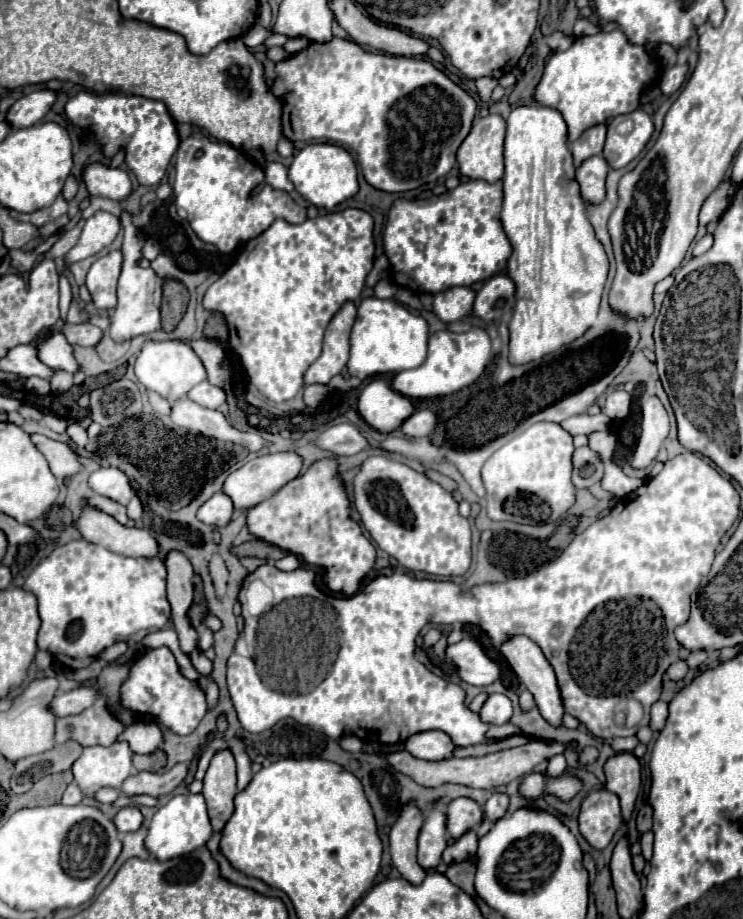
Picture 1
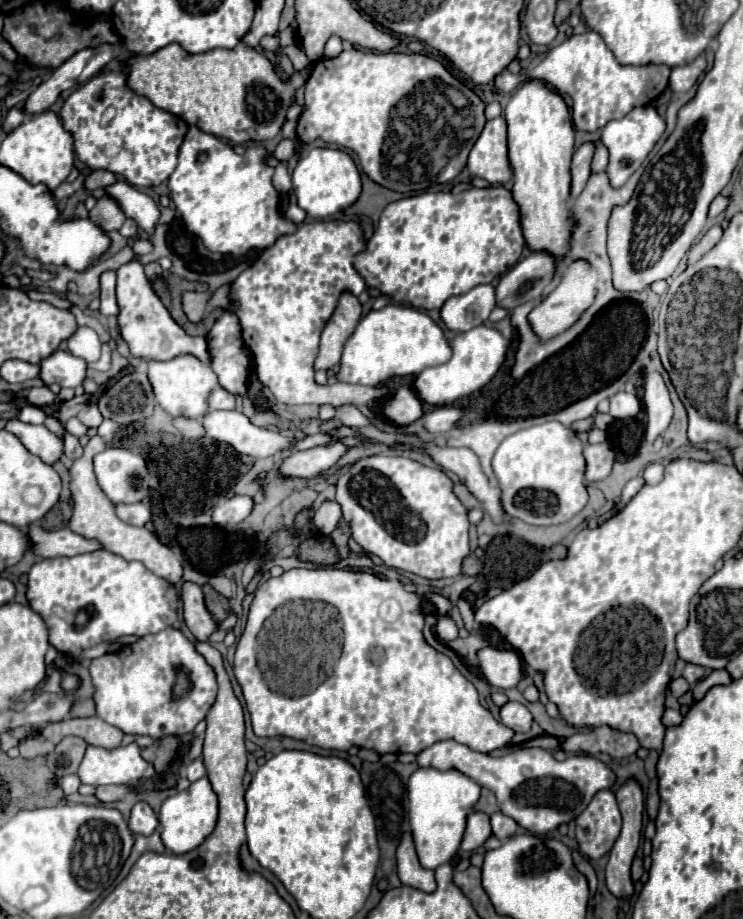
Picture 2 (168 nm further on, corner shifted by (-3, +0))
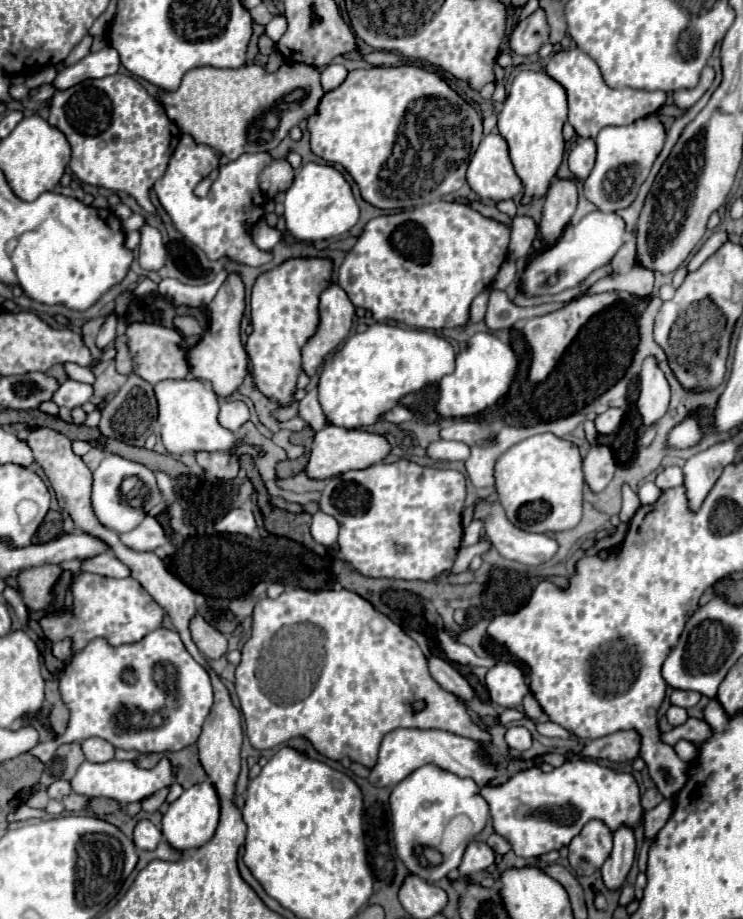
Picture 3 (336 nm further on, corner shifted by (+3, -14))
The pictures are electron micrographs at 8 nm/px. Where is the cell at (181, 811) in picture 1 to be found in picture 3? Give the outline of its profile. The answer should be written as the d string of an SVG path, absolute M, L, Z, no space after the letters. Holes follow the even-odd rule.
M205 780L201 784L191 786L175 802L169 804L169 810L161 820L161 832L173 850L179 850L185 854L189 850L203 846L215 834L217 822L219 822L219 798L213 784Z

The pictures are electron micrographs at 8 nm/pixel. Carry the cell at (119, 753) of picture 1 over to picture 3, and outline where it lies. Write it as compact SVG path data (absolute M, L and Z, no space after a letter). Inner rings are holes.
M163 758L151 770L143 770L143 768L135 766L135 762L119 762L119 760L109 760L103 764L83 762L79 766L77 774L71 778L71 788L75 794L83 794L89 798L105 796L105 798L119 800L121 804L129 804L129 802L139 802L139 800L151 796L153 792L169 786L173 782L173 774L175 774L175 768L171 766L171 762L167 758Z

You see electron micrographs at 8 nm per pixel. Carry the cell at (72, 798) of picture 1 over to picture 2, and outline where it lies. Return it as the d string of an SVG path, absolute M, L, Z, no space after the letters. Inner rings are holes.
M71 774L71 776L63 776L63 778L59 780L59 786L63 788L65 794L73 794L73 792L77 792L77 788L81 786L81 782L79 782L77 774Z

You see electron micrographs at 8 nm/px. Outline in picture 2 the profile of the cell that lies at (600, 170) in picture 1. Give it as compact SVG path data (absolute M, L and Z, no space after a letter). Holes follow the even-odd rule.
M603 142L595 144L595 154L591 160L591 170L593 172L603 172L607 168L607 148L603 146Z

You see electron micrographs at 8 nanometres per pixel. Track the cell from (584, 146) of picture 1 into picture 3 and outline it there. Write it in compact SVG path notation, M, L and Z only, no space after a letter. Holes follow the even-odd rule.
M559 180L551 186L545 198L543 218L539 224L539 230L543 232L547 242L553 242L563 234L577 208L577 196L577 186L571 180Z

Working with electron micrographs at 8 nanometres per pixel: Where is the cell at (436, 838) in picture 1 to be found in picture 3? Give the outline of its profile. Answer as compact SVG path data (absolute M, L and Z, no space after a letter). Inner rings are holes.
M421 766L415 772L411 772L405 780L401 780L389 798L391 816L393 816L393 836L395 836L395 850L403 864L409 868L409 872L417 874L419 878L427 882L437 882L447 876L447 872L455 870L461 862L465 846L461 844L455 848L449 856L443 858L441 864L431 866L427 862L421 862L421 848L437 848L441 844L445 826L451 818L465 814L471 816L473 822L473 834L479 834L485 826L485 820L489 816L487 802L477 794L477 784L471 778L459 778L439 766Z

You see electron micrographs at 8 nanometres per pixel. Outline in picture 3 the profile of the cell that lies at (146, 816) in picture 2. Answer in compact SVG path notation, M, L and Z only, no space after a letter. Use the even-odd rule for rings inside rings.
M139 820L133 830L133 842L139 850L155 850L161 840L161 830L149 820Z

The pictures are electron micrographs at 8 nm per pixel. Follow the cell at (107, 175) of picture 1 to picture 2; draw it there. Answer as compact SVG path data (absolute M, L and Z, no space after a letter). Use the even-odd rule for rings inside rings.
M117 182L105 188L105 192L109 192L109 196L117 200L121 210L129 218L133 218L149 236L155 234L155 226L161 214L159 214L159 206L147 194L141 194L127 182Z

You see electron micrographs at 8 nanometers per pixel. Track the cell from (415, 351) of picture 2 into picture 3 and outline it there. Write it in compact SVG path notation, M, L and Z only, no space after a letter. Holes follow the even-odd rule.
M377 322L369 326L365 332L359 332L343 342L343 346L325 360L319 380L319 402L327 416L327 420L335 426L343 428L359 428L375 424L381 414L391 410L405 394L417 392L427 384L439 382L443 376L451 374L455 366L455 352L453 346L445 340L435 336L427 330L417 328L401 328Z

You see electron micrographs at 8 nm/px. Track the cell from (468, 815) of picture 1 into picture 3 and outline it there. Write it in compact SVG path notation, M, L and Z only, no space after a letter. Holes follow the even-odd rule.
M471 840L471 842L467 844L467 848L465 848L463 860L461 860L461 864L459 864L459 872L461 872L463 876L479 874L479 872L483 872L485 868L489 868L493 862L495 862L493 850L491 850L485 842Z

